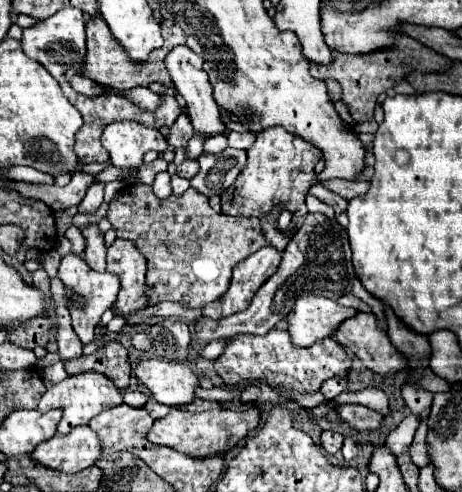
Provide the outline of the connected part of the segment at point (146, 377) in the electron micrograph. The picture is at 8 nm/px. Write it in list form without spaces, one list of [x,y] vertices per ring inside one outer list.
[[[146,359],[134,367],[134,375],[152,391],[154,399],[162,405],[180,407],[194,401],[198,377],[190,367],[186,367],[186,363]]]

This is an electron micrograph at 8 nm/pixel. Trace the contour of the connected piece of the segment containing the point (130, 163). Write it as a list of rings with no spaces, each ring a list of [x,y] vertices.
[[[136,121],[108,125],[102,135],[102,145],[110,153],[114,167],[120,169],[136,169],[142,165],[148,151],[164,153],[168,149],[168,143],[158,129],[144,127]]]

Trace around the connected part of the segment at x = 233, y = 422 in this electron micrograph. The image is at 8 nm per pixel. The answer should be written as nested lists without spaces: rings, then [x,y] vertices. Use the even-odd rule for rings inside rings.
[[[250,405],[246,411],[228,411],[228,409],[212,409],[204,413],[186,413],[180,409],[172,409],[168,417],[154,423],[148,433],[148,439],[154,445],[172,447],[192,459],[206,459],[218,453],[226,453],[236,447],[244,437],[248,437],[260,423],[260,411]]]

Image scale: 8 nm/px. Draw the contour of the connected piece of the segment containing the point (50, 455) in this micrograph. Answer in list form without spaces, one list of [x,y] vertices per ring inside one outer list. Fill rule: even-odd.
[[[76,427],[68,435],[54,435],[52,439],[40,443],[30,457],[42,467],[72,475],[92,467],[100,453],[98,435],[94,435],[90,427]]]

